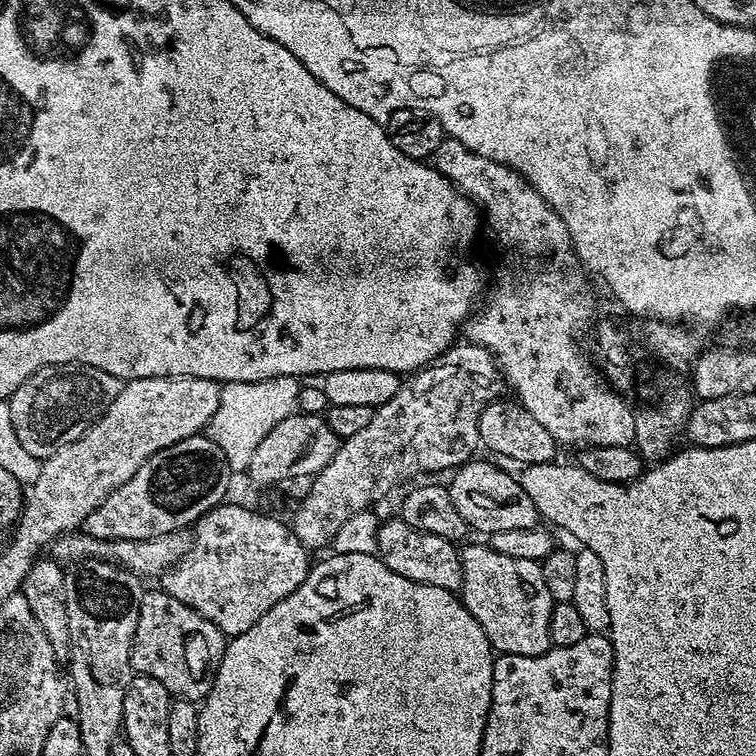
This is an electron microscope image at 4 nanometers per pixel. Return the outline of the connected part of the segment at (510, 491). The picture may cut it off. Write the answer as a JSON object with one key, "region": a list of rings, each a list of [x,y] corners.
{"region":[[[469,459],[451,473],[452,481],[446,487],[458,514],[466,518],[469,529],[473,533],[491,534],[498,530],[526,530],[537,527],[542,517],[534,506],[530,494],[522,490],[519,479],[515,475],[503,472],[496,464],[487,464],[484,460]]]}

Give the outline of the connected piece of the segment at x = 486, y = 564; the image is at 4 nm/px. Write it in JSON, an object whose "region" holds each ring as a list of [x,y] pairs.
{"region":[[[465,543],[459,549],[460,565],[462,566],[462,586],[458,593],[464,601],[466,610],[474,614],[478,626],[486,634],[497,653],[505,656],[543,656],[553,647],[550,638],[550,614],[553,599],[550,590],[546,590],[546,582],[542,579],[542,570],[535,560],[526,558],[510,558],[510,554],[498,554],[491,546],[484,548],[480,544]]]}

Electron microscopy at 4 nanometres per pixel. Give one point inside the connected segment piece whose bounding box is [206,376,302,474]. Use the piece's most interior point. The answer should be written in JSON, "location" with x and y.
{"location":[247,411]}

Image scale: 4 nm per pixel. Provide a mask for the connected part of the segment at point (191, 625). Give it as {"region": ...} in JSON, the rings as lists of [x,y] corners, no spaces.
{"region":[[[163,590],[145,591],[138,606],[138,626],[134,630],[132,643],[132,670],[133,673],[150,678],[158,678],[162,686],[166,686],[169,696],[178,700],[194,700],[203,702],[214,686],[214,678],[218,674],[218,666],[224,657],[226,637],[214,622],[202,618],[186,602],[178,602],[168,592]]]}

